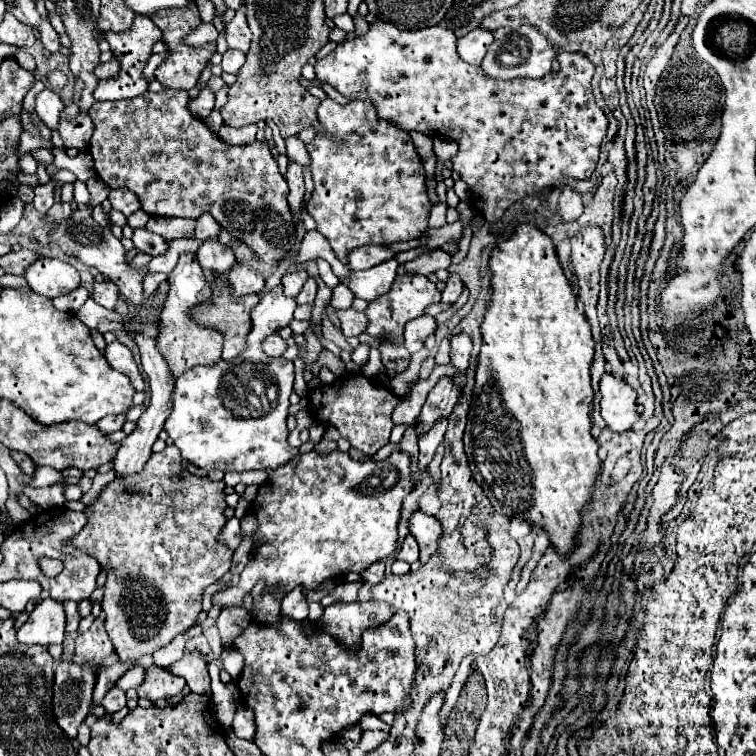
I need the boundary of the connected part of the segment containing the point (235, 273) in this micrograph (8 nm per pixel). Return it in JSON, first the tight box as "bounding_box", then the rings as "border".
{"bounding_box":[228,263,264,297],"border":[[[236,263],[234,269],[230,271],[228,277],[228,285],[232,291],[232,297],[244,297],[244,295],[252,295],[252,293],[260,293],[264,289],[264,279],[250,267]]]}

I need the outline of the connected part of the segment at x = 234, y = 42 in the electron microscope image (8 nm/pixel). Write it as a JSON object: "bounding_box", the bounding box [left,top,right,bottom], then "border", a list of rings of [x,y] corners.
{"bounding_box":[226,7,252,53],"border":[[[240,7],[236,11],[236,15],[234,15],[234,19],[226,25],[226,41],[228,41],[228,47],[238,49],[242,53],[248,53],[250,41],[252,41],[252,33],[250,33],[248,23],[246,23],[244,7]]]}

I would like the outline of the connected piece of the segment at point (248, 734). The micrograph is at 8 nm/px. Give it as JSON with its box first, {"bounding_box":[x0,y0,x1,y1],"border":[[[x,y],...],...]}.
{"bounding_box":[232,703,256,741],"border":[[[240,703],[238,705],[236,715],[234,715],[232,729],[234,729],[236,737],[240,737],[240,739],[246,739],[246,741],[252,741],[254,739],[254,735],[256,735],[254,713],[252,713],[252,709],[246,703]]]}

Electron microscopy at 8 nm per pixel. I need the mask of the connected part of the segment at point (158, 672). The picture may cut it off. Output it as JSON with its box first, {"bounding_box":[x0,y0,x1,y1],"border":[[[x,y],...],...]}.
{"bounding_box":[138,665,186,701],"border":[[[152,665],[146,669],[146,679],[138,687],[138,697],[150,699],[150,701],[168,699],[168,697],[180,695],[184,685],[186,685],[186,681],[182,677],[176,677],[170,671]]]}

